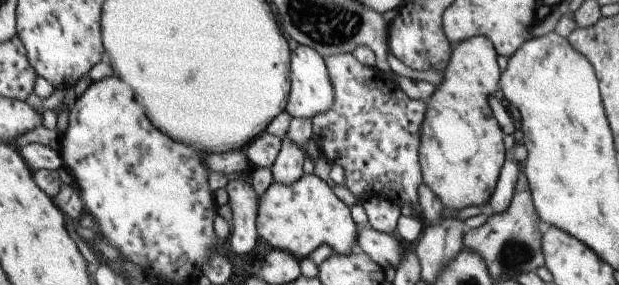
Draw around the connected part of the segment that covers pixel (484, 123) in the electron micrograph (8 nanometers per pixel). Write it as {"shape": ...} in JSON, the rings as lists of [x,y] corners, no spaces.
{"shape":[[[482,35],[458,41],[451,46],[451,54],[442,69],[443,78],[434,85],[432,95],[425,102],[426,110],[420,125],[418,161],[422,174],[422,182],[446,209],[460,210],[464,207],[484,206],[495,187],[501,165],[510,153],[502,145],[503,133],[492,117],[488,107],[488,99],[498,94],[500,69],[496,63],[497,53],[488,37]]]}

